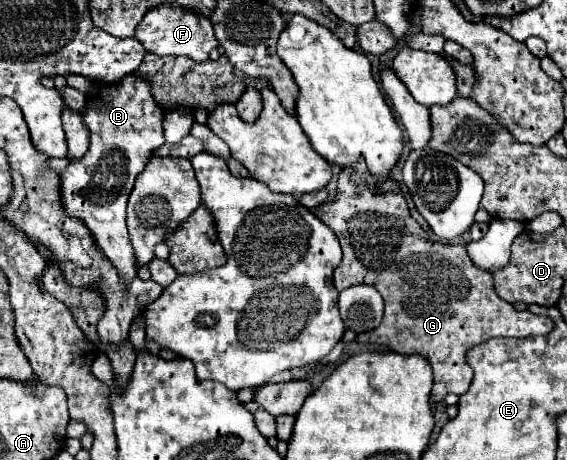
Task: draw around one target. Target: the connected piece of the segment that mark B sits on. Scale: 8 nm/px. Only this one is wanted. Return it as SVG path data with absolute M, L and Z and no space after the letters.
M133 73L123 77L119 83L93 81L91 91L87 93L87 111L83 113L91 131L89 151L81 161L69 163L61 175L59 187L63 209L67 209L67 215L81 219L89 231L93 231L97 245L117 269L125 287L131 285L131 279L135 279L139 271L125 225L127 197L133 189L135 177L149 161L151 151L165 143L163 115L163 109L149 93L149 85Z

